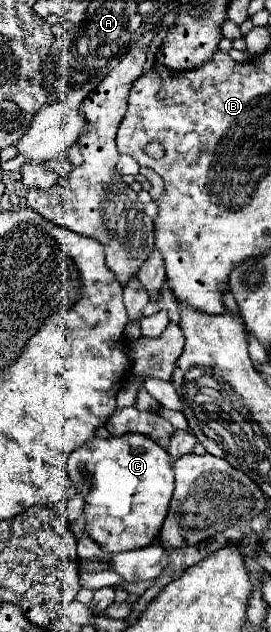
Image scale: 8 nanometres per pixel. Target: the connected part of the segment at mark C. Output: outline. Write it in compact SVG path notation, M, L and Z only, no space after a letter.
M125 433L121 437L91 437L85 445L77 447L67 461L67 475L75 487L81 487L85 497L85 515L87 525L85 533L95 539L103 549L115 553L123 549L139 549L147 547L163 525L163 519L169 509L169 501L173 495L173 471L169 453L157 445L151 437L143 433Z

